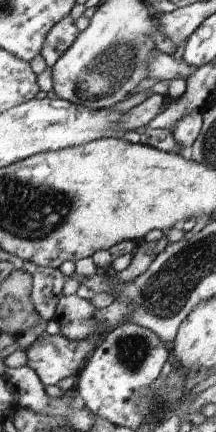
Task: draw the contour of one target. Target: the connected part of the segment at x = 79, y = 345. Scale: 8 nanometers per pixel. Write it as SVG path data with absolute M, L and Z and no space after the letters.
M44 334L27 349L27 366L36 371L44 386L56 386L60 380L78 375L100 338L92 334L84 340L68 340L61 334Z

